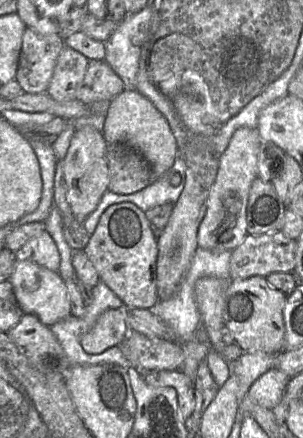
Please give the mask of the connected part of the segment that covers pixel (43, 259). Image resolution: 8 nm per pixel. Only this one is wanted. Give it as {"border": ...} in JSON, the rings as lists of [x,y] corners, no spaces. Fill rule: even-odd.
{"border":[[[46,230],[27,241],[17,254],[51,271],[58,272],[59,270],[59,252]]]}

